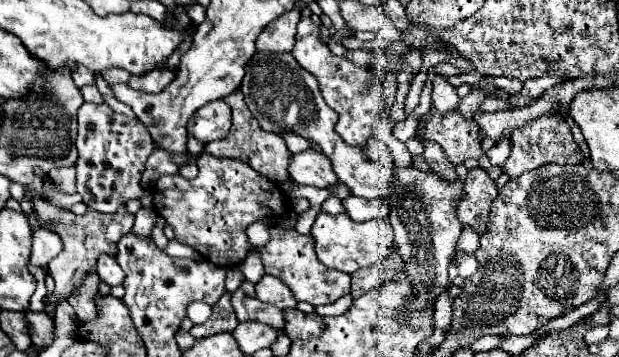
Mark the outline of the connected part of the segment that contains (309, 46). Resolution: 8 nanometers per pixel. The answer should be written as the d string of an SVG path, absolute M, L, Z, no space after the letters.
M302 18L298 22L298 34L296 34L296 44L292 48L292 54L300 56L300 66L304 66L304 70L308 70L318 78L324 100L328 102L328 106L332 106L338 112L340 118L336 124L336 132L350 146L364 146L366 140L378 128L380 120L384 118L384 98L380 88L374 88L374 90L368 88L368 82L376 80L376 72L364 70L360 66L352 66L352 62L340 56L334 56L328 50L326 42L320 38L320 28L310 18Z

